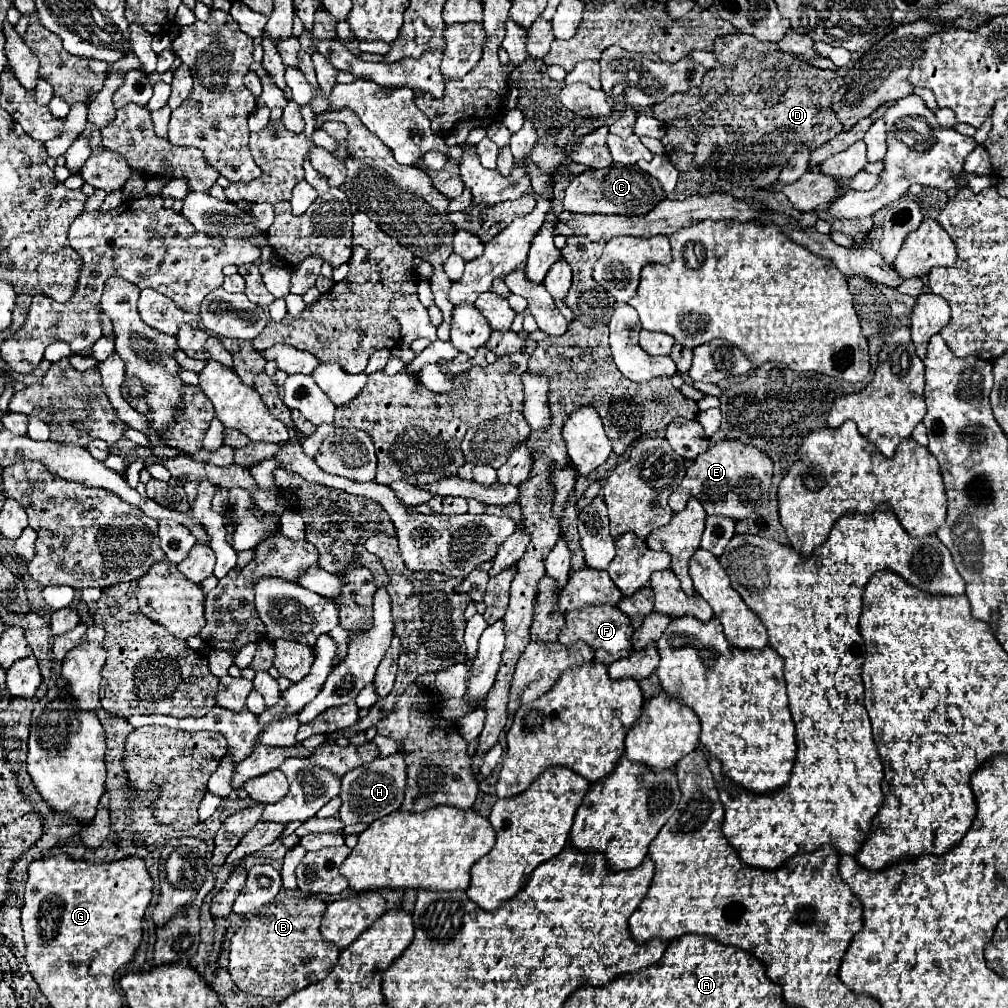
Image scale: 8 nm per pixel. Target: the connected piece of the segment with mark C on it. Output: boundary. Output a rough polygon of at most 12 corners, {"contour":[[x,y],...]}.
{"contour":[[636,165],[578,175],[570,213],[646,215],[664,191]]}

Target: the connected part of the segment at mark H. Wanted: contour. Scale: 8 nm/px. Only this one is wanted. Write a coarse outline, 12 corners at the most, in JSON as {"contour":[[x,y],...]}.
{"contour":[[404,753],[342,777],[340,819],[372,823],[400,809]]}

